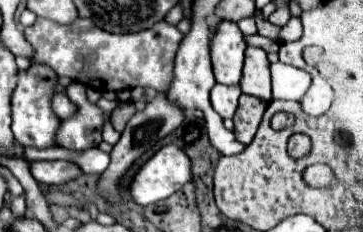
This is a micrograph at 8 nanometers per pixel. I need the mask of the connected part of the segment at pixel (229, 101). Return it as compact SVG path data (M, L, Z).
M215 85L211 89L211 105L223 119L233 119L235 109L239 101L239 87L227 87L227 85Z

